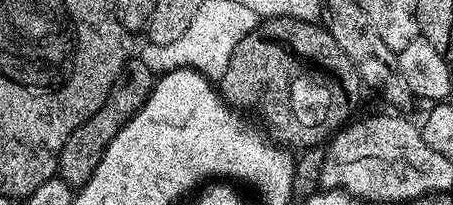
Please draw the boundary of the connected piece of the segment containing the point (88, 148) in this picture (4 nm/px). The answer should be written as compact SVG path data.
M138 56L128 59L120 76L112 84L112 92L108 92L108 100L104 100L97 112L88 120L84 120L84 124L80 124L80 128L76 128L72 136L68 136L58 157L58 174L71 188L81 188L88 184L88 180L92 180L92 172L96 172L100 156L104 156L108 144L112 144L112 136L116 136L122 125L148 100L156 81L155 67L151 66Z

